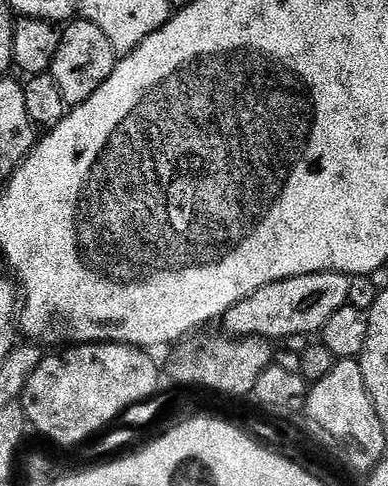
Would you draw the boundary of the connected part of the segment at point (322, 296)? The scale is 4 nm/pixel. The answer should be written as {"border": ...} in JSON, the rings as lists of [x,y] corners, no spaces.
{"border":[[[308,273],[263,286],[251,298],[252,304],[257,304],[260,336],[266,339],[297,337],[329,325],[336,312],[349,305],[349,282],[350,278],[343,273]]]}

